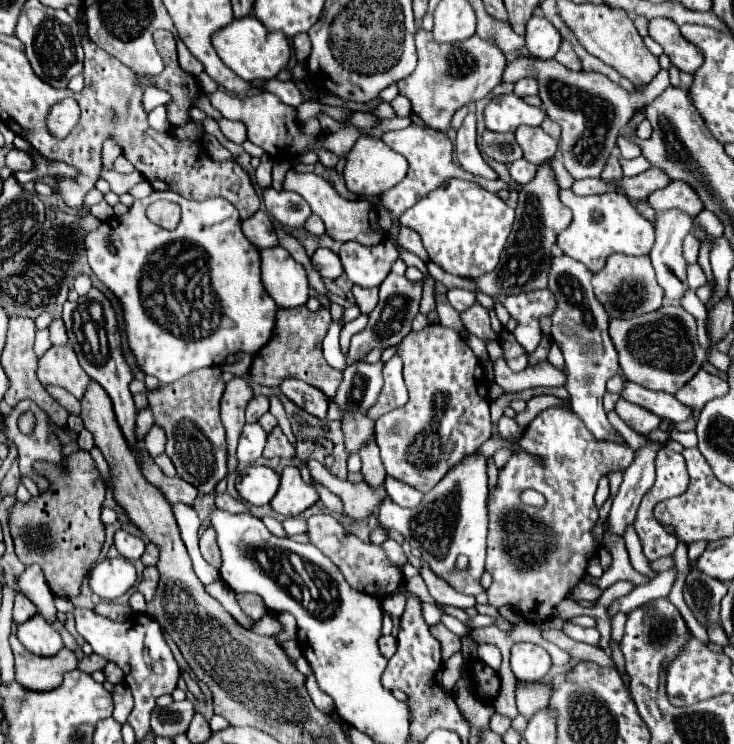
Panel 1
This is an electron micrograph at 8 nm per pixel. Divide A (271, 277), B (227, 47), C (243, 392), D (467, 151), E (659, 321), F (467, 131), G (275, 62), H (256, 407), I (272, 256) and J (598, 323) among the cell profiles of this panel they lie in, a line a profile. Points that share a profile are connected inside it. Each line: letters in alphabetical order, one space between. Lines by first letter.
A I
B G
C
D F
E
H
J

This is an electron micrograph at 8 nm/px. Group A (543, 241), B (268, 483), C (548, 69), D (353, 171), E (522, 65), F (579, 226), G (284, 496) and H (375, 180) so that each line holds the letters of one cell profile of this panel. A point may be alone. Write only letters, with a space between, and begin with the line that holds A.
A
B
C E
D H
F
G

